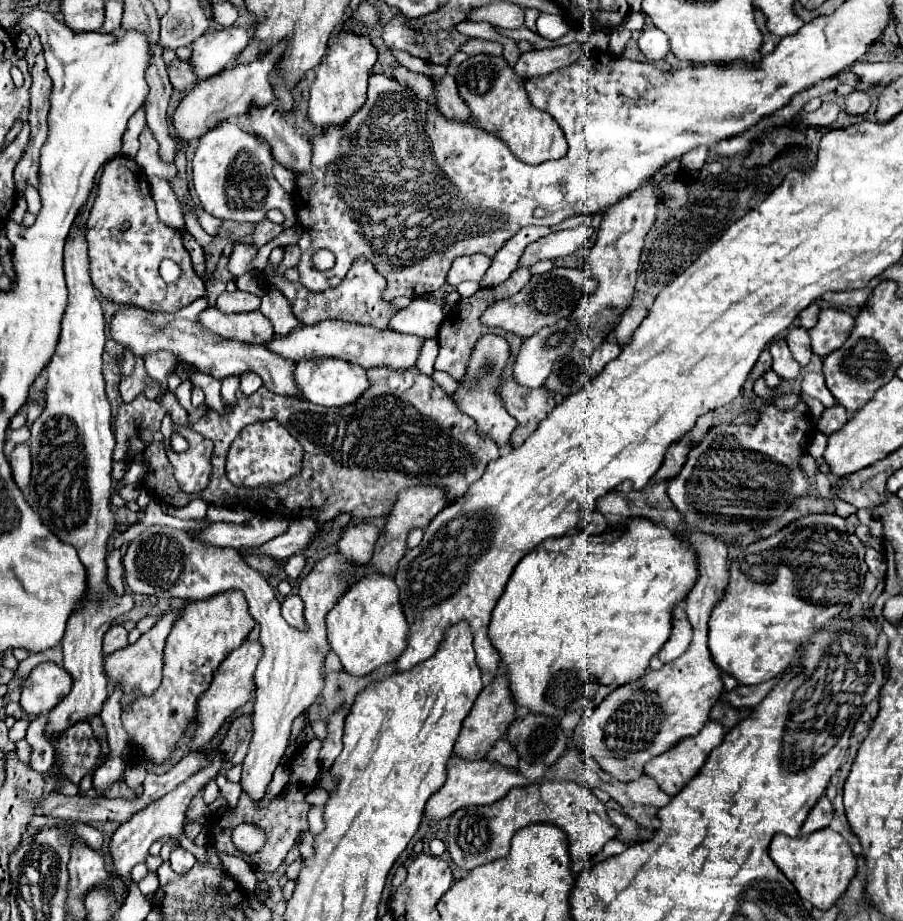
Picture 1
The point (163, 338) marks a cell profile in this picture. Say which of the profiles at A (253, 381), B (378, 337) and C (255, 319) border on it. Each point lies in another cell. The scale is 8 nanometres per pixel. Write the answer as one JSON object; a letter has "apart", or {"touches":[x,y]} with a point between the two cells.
{"A":{"touches":[254,373]},"B":{"touches":[278,354]},"C":{"touches":[222,336]}}

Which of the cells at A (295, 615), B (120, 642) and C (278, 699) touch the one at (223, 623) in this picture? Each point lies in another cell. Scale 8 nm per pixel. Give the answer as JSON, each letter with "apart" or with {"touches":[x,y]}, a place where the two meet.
{"A":"apart","B":"apart","C":{"touches":[227,591]}}

